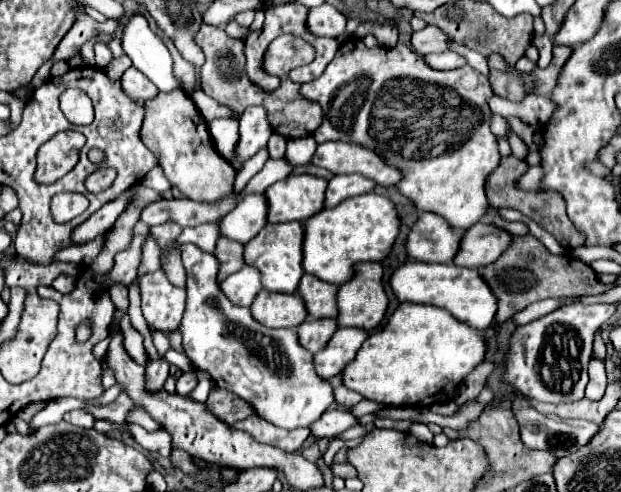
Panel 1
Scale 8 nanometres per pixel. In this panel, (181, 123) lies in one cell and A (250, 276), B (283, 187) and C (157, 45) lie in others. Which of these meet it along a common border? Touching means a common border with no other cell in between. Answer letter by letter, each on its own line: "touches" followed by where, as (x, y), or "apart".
A: apart
B: apart
C: touches (173, 90)

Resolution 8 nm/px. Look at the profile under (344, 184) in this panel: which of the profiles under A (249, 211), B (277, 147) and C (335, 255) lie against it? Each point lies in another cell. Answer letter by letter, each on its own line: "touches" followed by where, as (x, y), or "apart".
A: apart
B: apart
C: touches (349, 197)

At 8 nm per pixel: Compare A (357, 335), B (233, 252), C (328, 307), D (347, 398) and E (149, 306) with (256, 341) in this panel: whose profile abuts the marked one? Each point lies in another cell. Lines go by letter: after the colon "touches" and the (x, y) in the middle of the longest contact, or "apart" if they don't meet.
A: touches (316, 371)
B: touches (219, 266)
C: apart
D: touches (334, 395)
E: touches (184, 308)

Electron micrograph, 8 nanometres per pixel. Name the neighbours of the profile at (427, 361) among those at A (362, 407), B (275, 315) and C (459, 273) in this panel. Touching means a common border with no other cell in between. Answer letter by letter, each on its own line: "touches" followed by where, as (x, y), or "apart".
A: touches (375, 401)
B: apart
C: touches (447, 311)

